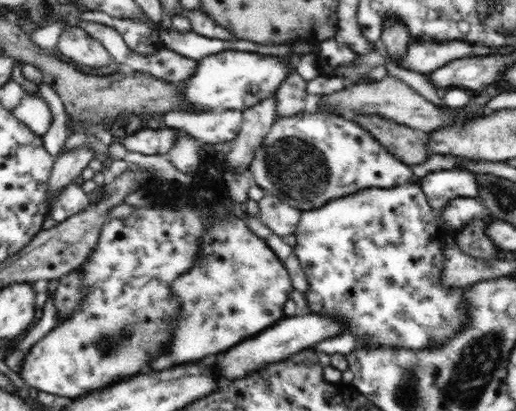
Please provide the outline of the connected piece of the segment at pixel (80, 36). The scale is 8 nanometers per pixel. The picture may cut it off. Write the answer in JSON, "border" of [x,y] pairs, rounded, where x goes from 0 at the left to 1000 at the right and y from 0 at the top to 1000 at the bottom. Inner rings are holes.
{"border":[[[149,58],[122,68],[110,114],[130,141],[174,165],[194,165],[219,148],[202,109]]]}

